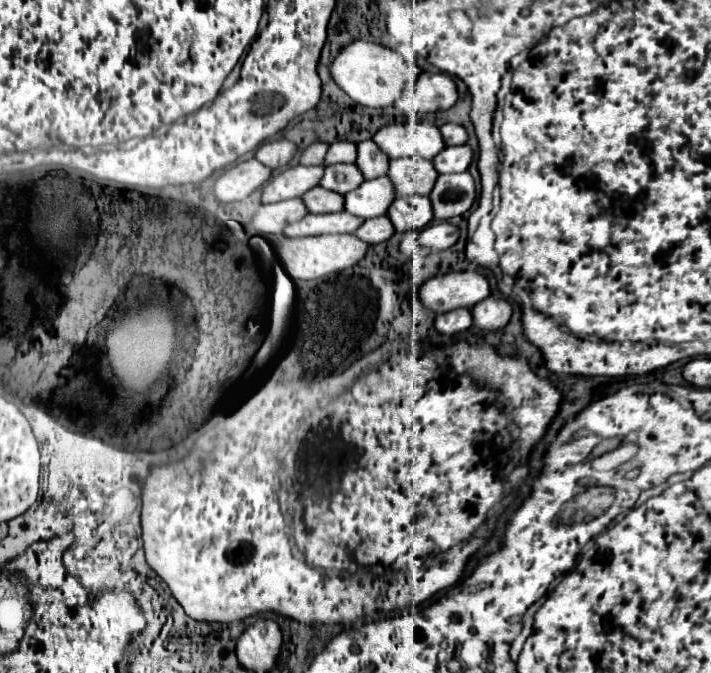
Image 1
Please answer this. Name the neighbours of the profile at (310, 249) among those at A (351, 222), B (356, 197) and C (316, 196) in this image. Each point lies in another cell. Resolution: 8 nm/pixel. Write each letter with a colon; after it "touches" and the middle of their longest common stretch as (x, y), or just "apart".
A: touches (331, 233)
B: apart
C: apart

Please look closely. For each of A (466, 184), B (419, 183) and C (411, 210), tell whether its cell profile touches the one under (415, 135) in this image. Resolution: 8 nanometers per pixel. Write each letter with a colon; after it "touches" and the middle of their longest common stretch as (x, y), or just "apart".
A: apart
B: touches (411, 156)
C: apart

